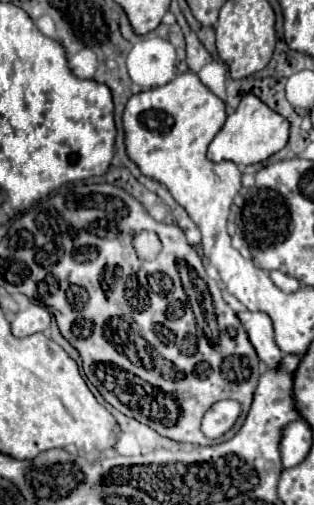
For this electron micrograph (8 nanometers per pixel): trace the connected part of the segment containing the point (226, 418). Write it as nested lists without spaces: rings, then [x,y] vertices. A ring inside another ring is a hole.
[[[231,399],[219,401],[219,403],[215,403],[205,413],[201,429],[203,429],[203,433],[209,439],[217,439],[217,437],[221,437],[223,433],[227,433],[235,425],[239,413],[241,413],[241,407],[235,407],[235,401],[231,401]]]

